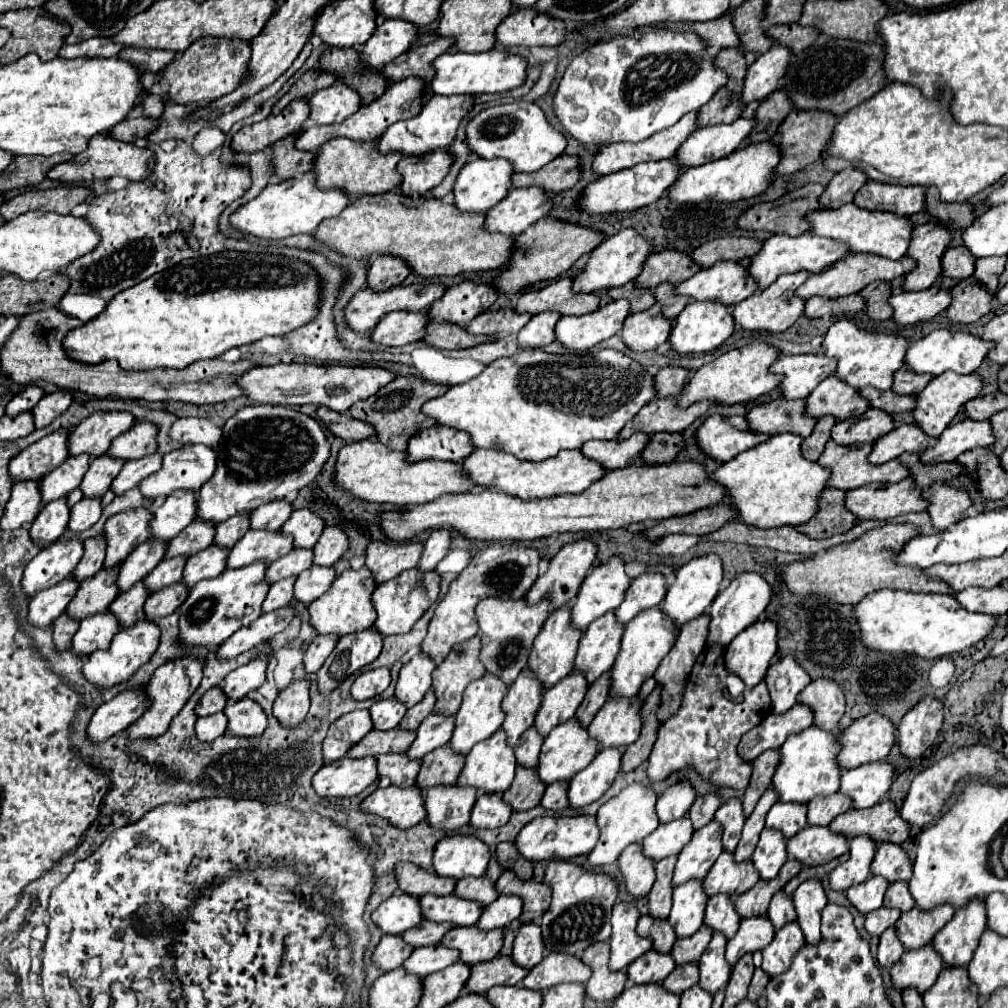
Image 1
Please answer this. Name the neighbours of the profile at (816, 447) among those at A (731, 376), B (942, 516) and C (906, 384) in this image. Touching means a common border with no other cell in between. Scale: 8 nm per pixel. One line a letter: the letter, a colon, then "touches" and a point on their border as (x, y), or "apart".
A: apart
B: apart
C: apart

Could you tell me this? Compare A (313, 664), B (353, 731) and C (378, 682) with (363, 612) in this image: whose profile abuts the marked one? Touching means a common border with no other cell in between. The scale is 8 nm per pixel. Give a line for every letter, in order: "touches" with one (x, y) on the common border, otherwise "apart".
A: touches (329, 633)
B: apart
C: apart

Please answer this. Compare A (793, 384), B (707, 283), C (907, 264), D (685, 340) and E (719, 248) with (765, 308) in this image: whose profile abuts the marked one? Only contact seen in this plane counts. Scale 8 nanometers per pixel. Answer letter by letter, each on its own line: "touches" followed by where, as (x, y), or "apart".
A: apart
B: touches (745, 298)
C: touches (799, 286)
D: touches (733, 317)
E: apart

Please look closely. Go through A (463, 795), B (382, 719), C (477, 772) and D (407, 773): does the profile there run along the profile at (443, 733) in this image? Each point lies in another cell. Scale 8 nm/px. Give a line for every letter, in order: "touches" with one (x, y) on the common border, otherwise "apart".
A: apart
B: apart
C: apart
D: touches (413, 757)

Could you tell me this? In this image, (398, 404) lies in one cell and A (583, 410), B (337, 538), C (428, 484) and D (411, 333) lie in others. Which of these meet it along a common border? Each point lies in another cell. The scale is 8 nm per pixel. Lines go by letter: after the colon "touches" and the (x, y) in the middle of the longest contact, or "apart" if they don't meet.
A: touches (428, 401)
B: apart
C: touches (389, 446)
D: apart

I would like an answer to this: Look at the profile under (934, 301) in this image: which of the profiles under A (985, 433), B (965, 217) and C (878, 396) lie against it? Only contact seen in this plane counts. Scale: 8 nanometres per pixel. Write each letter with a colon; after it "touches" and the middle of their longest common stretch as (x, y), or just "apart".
A: apart
B: apart
C: apart

